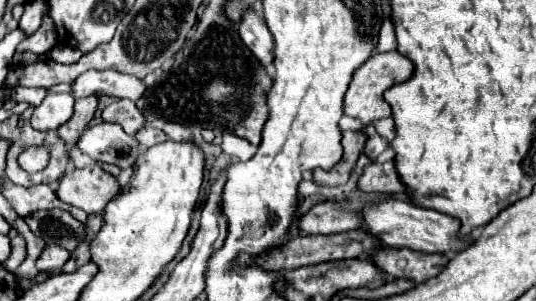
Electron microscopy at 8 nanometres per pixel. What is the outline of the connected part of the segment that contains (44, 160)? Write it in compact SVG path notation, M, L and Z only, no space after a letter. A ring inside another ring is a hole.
M29 146L19 154L17 162L25 172L31 172L31 174L41 172L49 164L49 150L45 146ZM41 152L47 152L47 154L41 154Z

